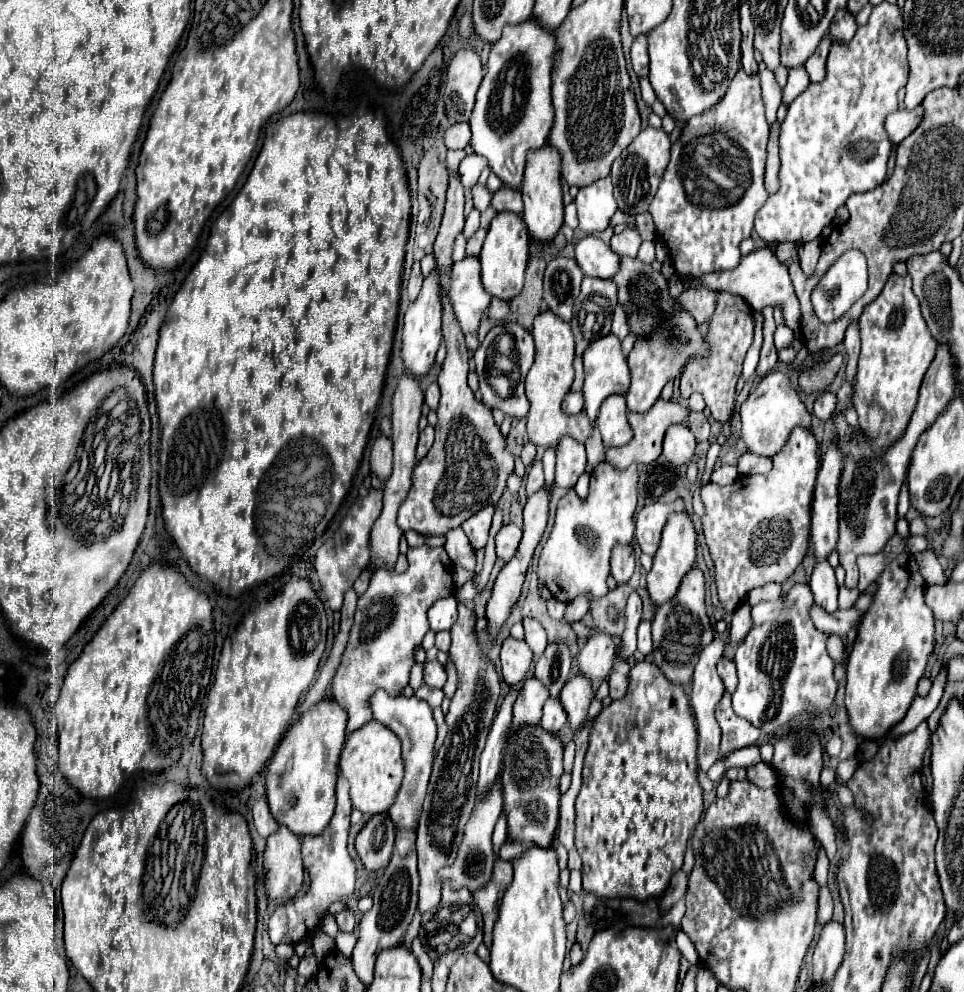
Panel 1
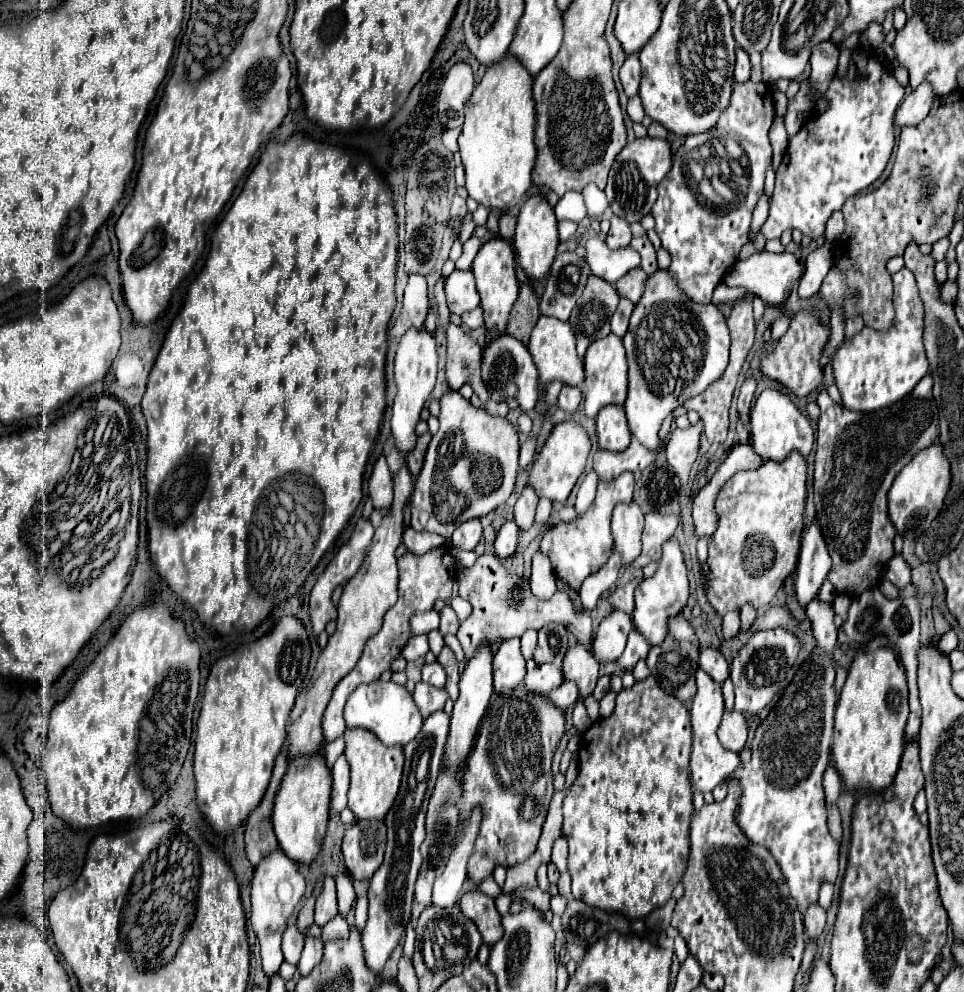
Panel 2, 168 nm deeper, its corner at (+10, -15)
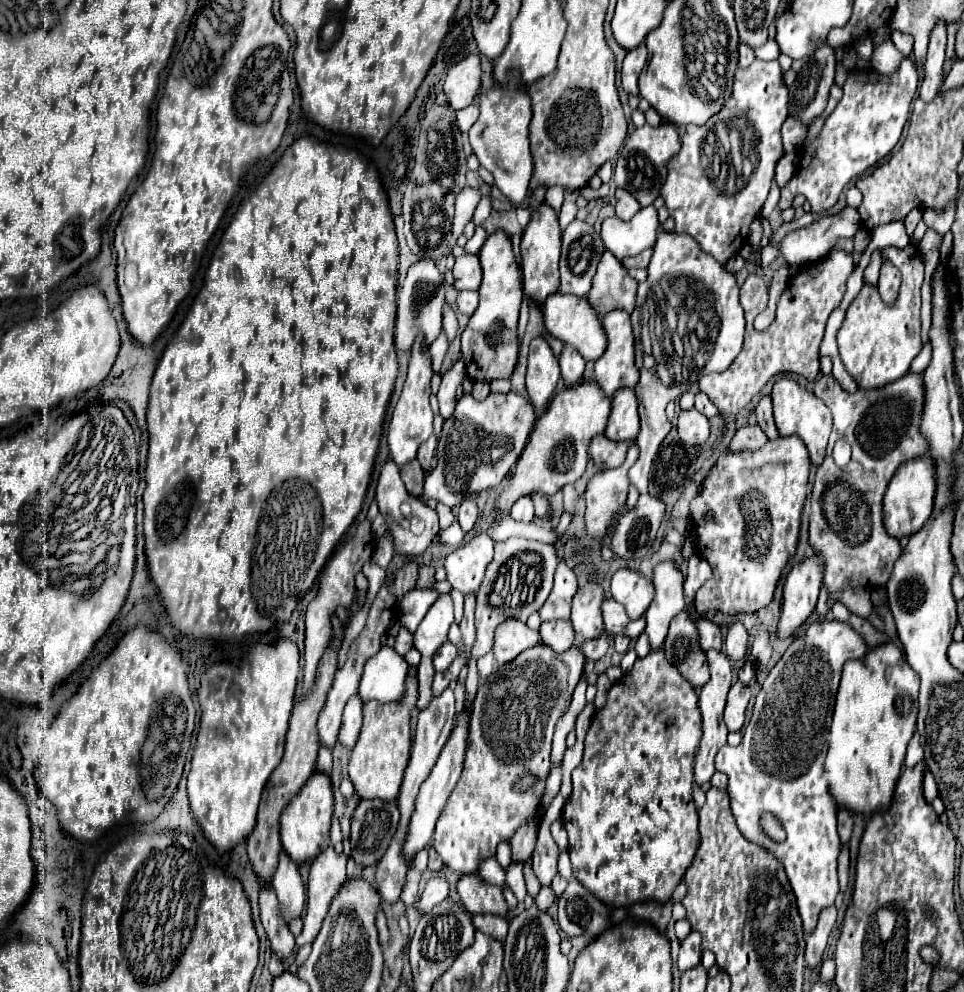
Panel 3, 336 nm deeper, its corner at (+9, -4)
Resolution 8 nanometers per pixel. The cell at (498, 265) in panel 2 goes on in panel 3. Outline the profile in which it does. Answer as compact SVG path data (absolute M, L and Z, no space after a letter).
M503 230L493 232L483 244L481 252L483 282L479 286L479 306L469 318L467 328L461 332L461 360L465 364L467 376L475 382L491 382L497 378L511 378L519 360L519 306L523 298L521 272L515 262L511 240Z

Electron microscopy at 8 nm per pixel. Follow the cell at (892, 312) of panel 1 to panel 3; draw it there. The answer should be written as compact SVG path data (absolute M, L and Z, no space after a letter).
M909 244L905 248L887 246L883 248L883 258L891 260L903 276L897 302L885 304L879 298L877 286L863 284L861 292L855 296L847 308L843 326L837 332L837 344L845 370L855 378L859 388L879 388L907 374L909 364L921 350L921 286L923 286L923 258L917 246Z

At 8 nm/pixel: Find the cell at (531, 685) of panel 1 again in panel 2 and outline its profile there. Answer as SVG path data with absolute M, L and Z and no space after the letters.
M532 659L528 661L528 671L522 681L522 687L534 695L550 695L554 689L560 687L562 667L556 665L542 665L538 667Z

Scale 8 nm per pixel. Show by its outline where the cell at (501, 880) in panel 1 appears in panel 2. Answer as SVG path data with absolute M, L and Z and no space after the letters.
M480 889L464 893L460 899L460 909L466 917L470 917L476 923L484 939L484 945L492 947L504 933L500 927L500 913L496 911L494 899L484 895Z

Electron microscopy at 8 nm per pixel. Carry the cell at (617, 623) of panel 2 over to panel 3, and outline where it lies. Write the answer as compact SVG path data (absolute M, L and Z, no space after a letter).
M619 568L611 580L611 594L615 600L627 606L627 614L631 618L639 618L649 608L655 590L653 582L641 572L631 568Z

